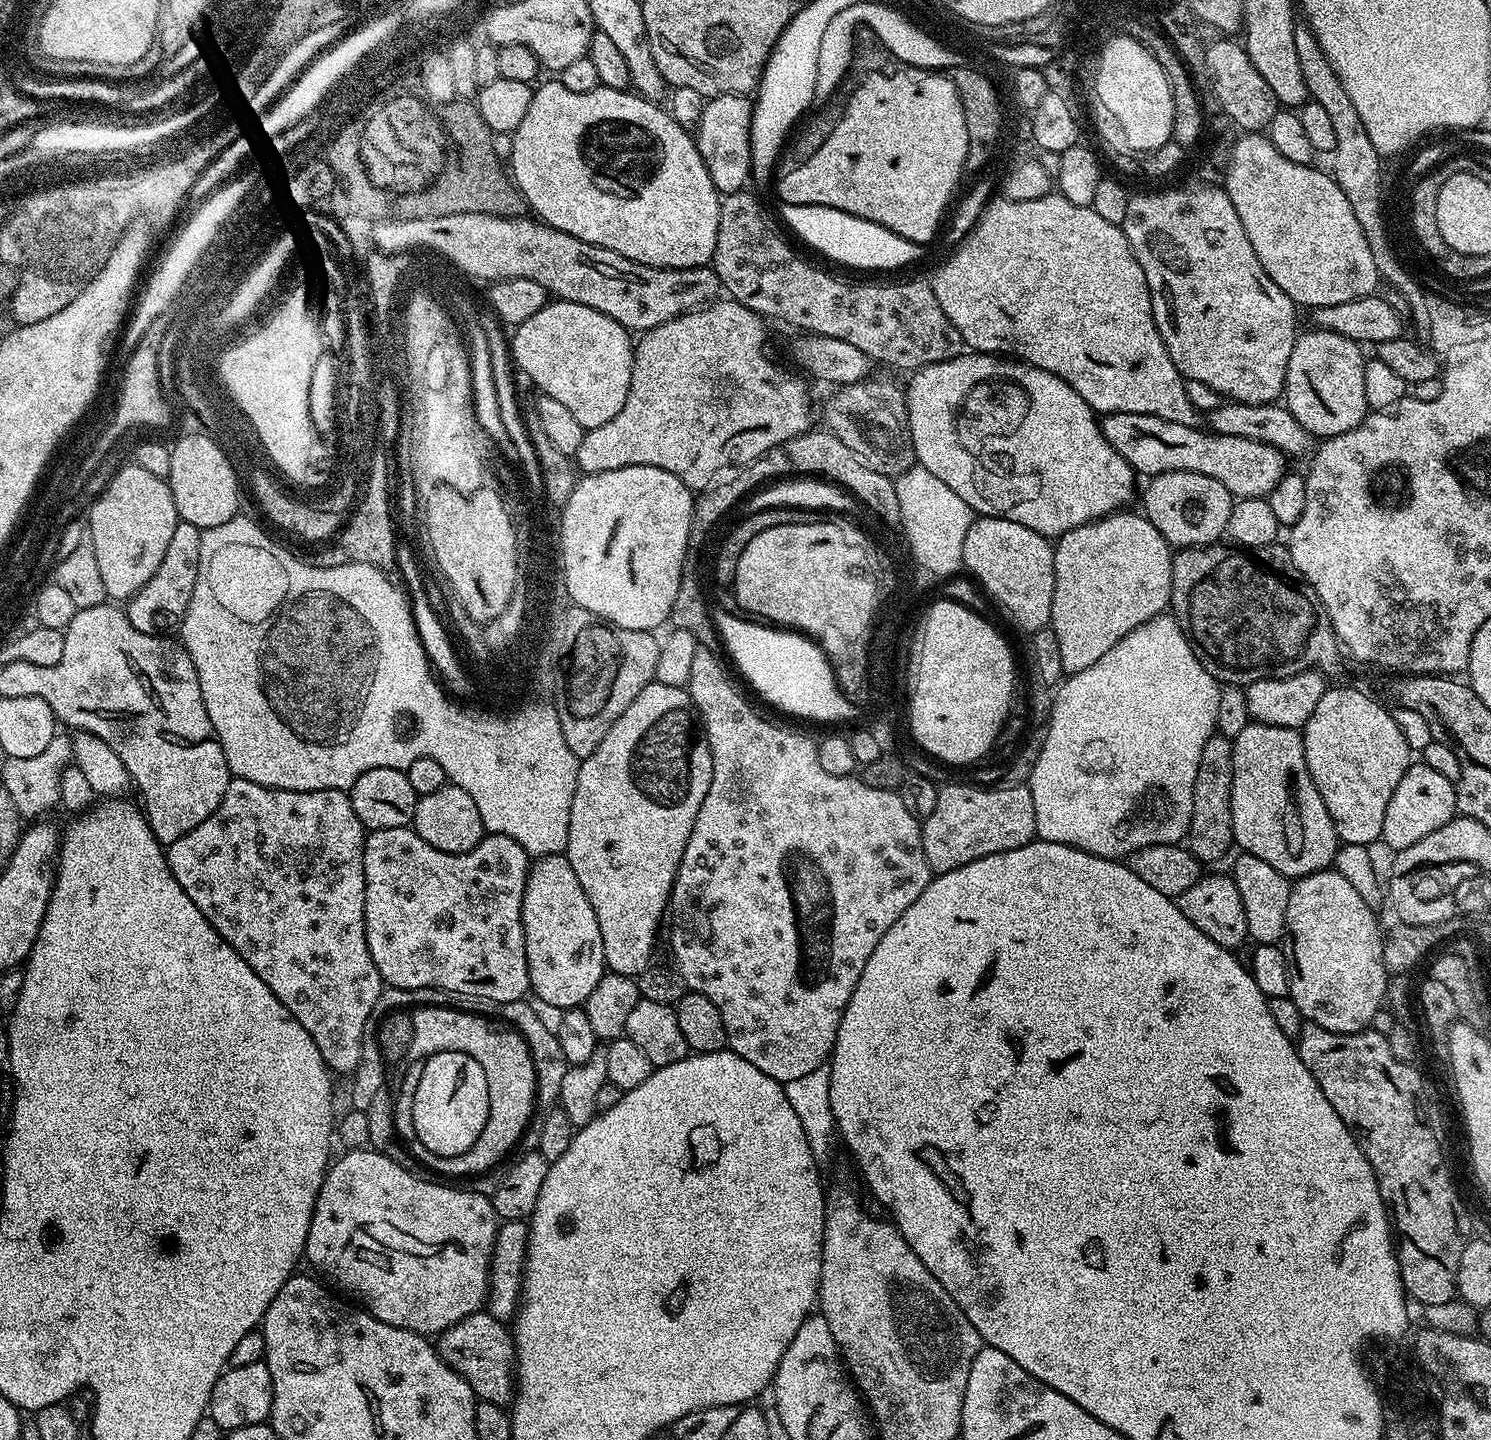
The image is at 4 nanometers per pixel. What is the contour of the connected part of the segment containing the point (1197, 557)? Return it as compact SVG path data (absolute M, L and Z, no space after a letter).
M1217 542L1198 548L1181 548L1172 557L1172 603L1170 608L1180 627L1187 632L1188 641L1192 643L1194 654L1200 659L1204 669L1221 685L1238 684L1241 686L1247 686L1259 680L1277 680L1287 676L1296 676L1299 672L1309 670L1319 670L1324 674L1334 671L1340 664L1342 648L1336 639L1336 632L1332 629L1332 622L1329 620L1326 610L1317 602L1316 591L1303 583L1300 583L1301 585L1291 584L1290 581L1283 580L1280 576L1275 576L1266 565L1259 564L1252 556L1255 555L1249 554L1239 547L1229 546L1224 542Z

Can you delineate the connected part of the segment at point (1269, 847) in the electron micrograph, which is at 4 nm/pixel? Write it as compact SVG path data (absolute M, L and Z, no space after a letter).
M1249 722L1232 741L1232 761L1233 841L1289 878L1331 869L1338 851L1336 827L1310 778L1303 735L1295 728Z

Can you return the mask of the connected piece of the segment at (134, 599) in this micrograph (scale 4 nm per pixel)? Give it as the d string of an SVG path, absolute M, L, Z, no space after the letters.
M177 523L174 538L170 538L170 546L166 546L166 558L162 558L150 582L146 582L146 586L139 588L127 601L126 615L134 630L164 634L169 631L167 628L175 629L183 620L198 578L198 554L202 554L200 534L201 529L192 524Z

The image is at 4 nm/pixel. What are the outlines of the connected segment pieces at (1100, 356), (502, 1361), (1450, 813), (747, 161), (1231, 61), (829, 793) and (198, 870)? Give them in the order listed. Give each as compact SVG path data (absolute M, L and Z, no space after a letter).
M1000 194L998 198L989 199L981 210L976 225L969 230L968 235L955 245L956 253L941 266L936 272L936 277L930 280L934 294L938 298L938 306L950 318L950 322L958 330L958 334L964 339L969 349L980 354L1007 354L1026 364L1033 364L1062 378L1091 407L1097 414L1121 412L1122 414L1150 414L1154 418L1162 418L1166 422L1178 422L1182 426L1200 428L1202 424L1202 412L1192 405L1188 397L1189 385L1185 377L1174 366L1170 354L1160 337L1160 331L1156 325L1156 319L1152 313L1152 295L1146 282L1146 274L1126 238L1123 227L1119 224L1106 222L1102 214L1095 212L1092 207L1074 206L1064 196L1049 194L1042 198L1033 198L1031 202L1014 202L1007 196Z
M481 1310L462 1318L439 1333L434 1347L440 1357L470 1386L477 1401L507 1405L514 1396L514 1357L516 1345L509 1325Z
M1423 762L1409 763L1406 774L1402 774L1402 782L1394 790L1390 798L1390 806L1386 806L1386 818L1382 822L1382 839L1393 850L1406 846L1414 846L1414 842L1422 842L1426 834L1434 834L1446 822L1457 815L1456 785L1438 770L1430 770Z
M747 95L713 96L705 103L700 119L694 125L696 149L700 151L700 157L716 191L721 194L741 191L749 183L752 171L750 134L753 107L753 101Z
M1216 38L1205 47L1205 66L1212 89L1224 107L1224 115L1244 132L1260 132L1267 129L1278 111L1278 101L1270 82L1262 78L1260 71L1250 62L1250 54L1236 38Z
M697 647L693 662L690 665L689 678L686 685L695 715L702 725L703 734L708 739L708 745L710 746L712 781L710 782L710 790L706 790L706 798L698 810L698 818L694 822L694 830L690 830L690 842L686 842L686 850L682 854L680 871L676 873L676 879L672 886L672 895L670 897L670 912L673 912L672 956L676 959L674 967L684 980L685 989L710 998L710 1002L714 1002L714 1006L718 1006L718 1014L722 1014L722 1022L726 1026L726 1034L728 1035L727 1047L731 1051L737 1052L742 1058L746 1058L746 1062L750 1062L750 1066L758 1066L758 1070L762 1070L762 1074L770 1074L770 1078L783 1082L790 1078L802 1078L802 1074L810 1074L810 1070L825 1067L826 1061L831 1057L835 1049L838 1026L842 1022L842 1014L850 1002L850 994L854 994L854 986L858 982L858 978L862 974L870 954L874 954L874 946L878 946L878 942L882 942L882 934L886 934L886 930L890 930L890 926L894 926L894 922L898 922L898 918L902 918L902 914L906 914L906 910L910 910L910 906L914 906L914 902L918 902L922 890L926 890L926 886L934 879L934 873L932 867L926 862L926 854L922 850L922 838L920 837L921 821L917 820L914 814L910 814L910 810L906 810L906 806L902 806L902 798L899 791L891 792L890 790L878 790L874 786L866 786L866 782L855 775L835 776L834 774L829 774L818 762L816 740L813 737L803 736L800 732L791 732L788 728L779 728L776 724L767 724L744 701L743 694L732 685L732 680L728 677L727 670L720 665L719 658L720 656L717 653Z
M239 778L229 779L226 790L222 794L217 806L201 824L182 834L173 844L167 845L166 855L168 865L182 890L186 890L186 898L202 910L206 922L216 933L225 940L234 951L243 958L270 986L270 990L290 1010L290 1014L314 1038L318 1050L322 1054L324 1063L333 1073L346 1072L352 1074L359 1062L359 1050L362 1048L362 1032L366 1020L371 1018L375 999L378 998L382 981L378 966L374 966L374 958L370 954L370 946L366 942L366 926L364 925L364 911L366 910L366 882L364 881L364 838L366 829L364 823L354 814L351 795L339 788L326 790L282 790L281 788L267 788L258 782L250 782Z

